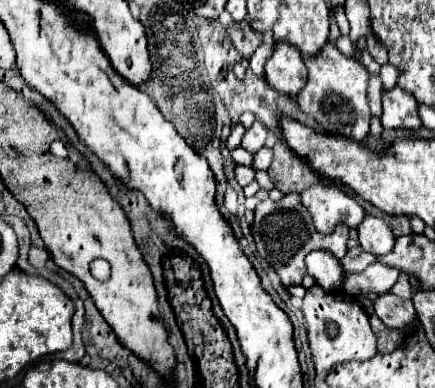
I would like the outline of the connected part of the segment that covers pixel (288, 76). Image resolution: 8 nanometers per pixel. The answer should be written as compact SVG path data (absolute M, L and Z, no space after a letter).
M276 44L272 58L266 62L266 80L270 88L286 96L296 96L304 88L304 58L292 44Z

